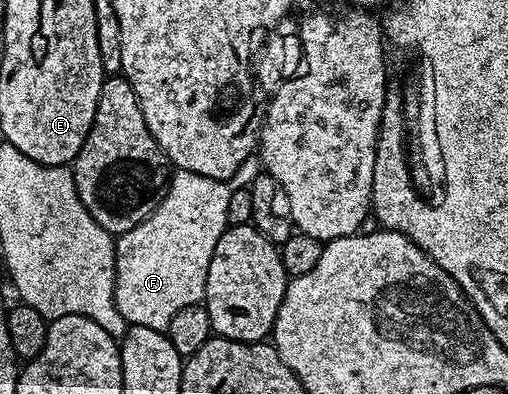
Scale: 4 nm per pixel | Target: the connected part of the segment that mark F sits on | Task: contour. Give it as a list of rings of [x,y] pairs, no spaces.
[[[251,153],[230,181],[193,174],[176,169],[172,173],[165,198],[157,210],[133,230],[120,233],[115,243],[115,305],[126,318],[128,325],[148,326],[158,332],[168,331],[171,320],[179,310],[200,303],[206,297],[209,262],[221,234],[229,226],[228,208],[233,189],[246,188],[262,171],[258,153]]]

